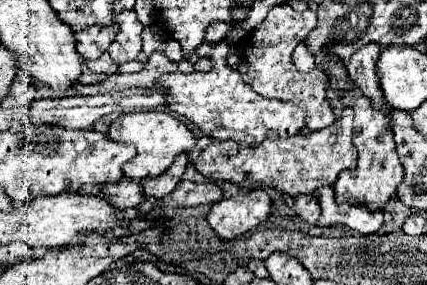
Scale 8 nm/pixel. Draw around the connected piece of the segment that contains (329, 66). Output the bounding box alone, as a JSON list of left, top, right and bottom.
[323,56,403,212]

